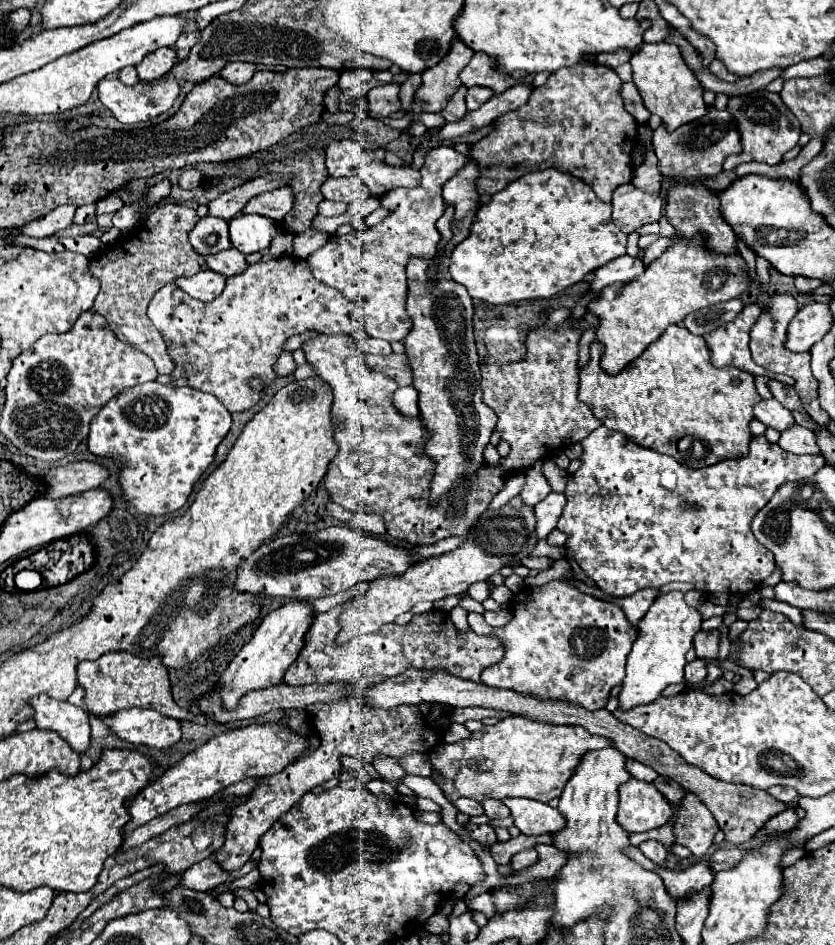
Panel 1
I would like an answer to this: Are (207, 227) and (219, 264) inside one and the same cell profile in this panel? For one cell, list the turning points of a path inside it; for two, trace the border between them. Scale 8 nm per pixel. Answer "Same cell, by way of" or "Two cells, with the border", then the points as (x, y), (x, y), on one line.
Two cells, with the border (202, 258), (207, 257), (207, 255), (210, 254), (224, 254), (225, 251), (228, 251), (232, 247)

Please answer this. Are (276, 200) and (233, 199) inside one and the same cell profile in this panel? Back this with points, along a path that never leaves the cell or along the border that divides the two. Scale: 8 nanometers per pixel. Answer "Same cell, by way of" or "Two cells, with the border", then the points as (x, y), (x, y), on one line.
Two cells, with the border (242, 213), (242, 210), (248, 205), (248, 202), (252, 201), (252, 198), (256, 198), (256, 196), (264, 192), (287, 187)

